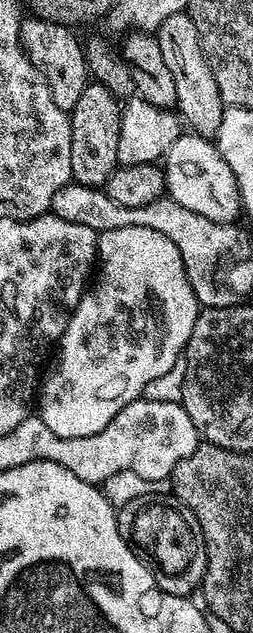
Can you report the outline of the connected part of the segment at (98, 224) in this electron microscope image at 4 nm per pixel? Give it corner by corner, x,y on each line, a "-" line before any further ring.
68,184
62,186
53,196
50,213
61,216
61,220
69,220
73,224
85,224
85,228
93,228
95,231
112,230
113,228
125,228
136,226
137,228
153,228
153,232
161,232
161,236
169,236
173,244
185,242
187,228
213,228
213,221
206,218
201,220
201,215
189,208
183,208
169,197
153,200
153,204
145,204
141,208
125,208
121,204
113,204
109,200
106,189
98,186
81,186

